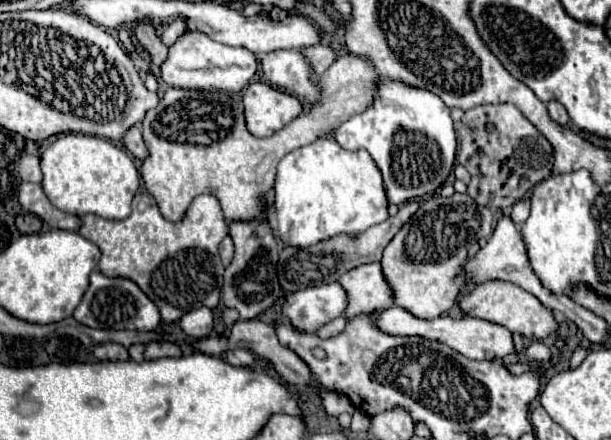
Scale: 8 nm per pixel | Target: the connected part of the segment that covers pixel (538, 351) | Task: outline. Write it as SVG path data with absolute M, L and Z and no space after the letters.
M532 342L526 350L526 356L534 362L548 362L550 360L550 350L542 342Z

